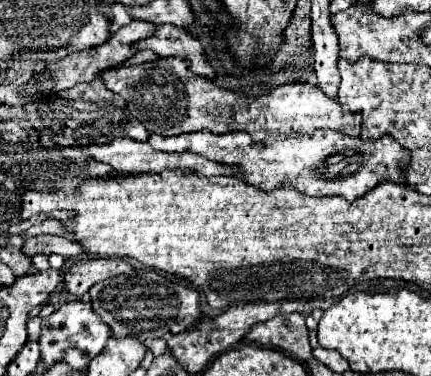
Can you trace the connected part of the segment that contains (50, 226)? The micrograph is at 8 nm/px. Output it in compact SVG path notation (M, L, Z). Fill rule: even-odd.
M48 219L44 224L32 226L23 232L25 238L30 238L38 235L56 235L64 237L69 240L73 240L72 233L66 231L62 223L56 219Z

